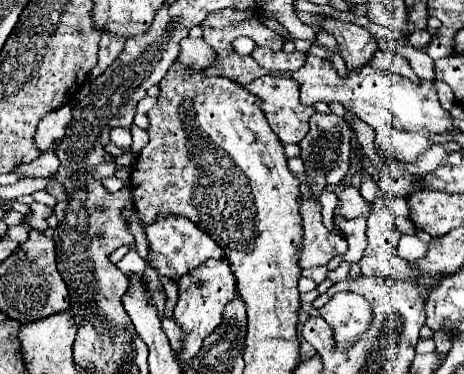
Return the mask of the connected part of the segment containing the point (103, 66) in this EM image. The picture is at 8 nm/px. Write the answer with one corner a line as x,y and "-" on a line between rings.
110,33
102,35
102,39
100,39
98,65
90,71
88,81
92,81
92,79
96,79
98,75
102,75
102,73
108,69
108,65
112,65
112,63
114,63
114,59
116,59
116,55
122,51
122,47
124,47
124,41
122,41
122,39
114,37
114,35
110,35

